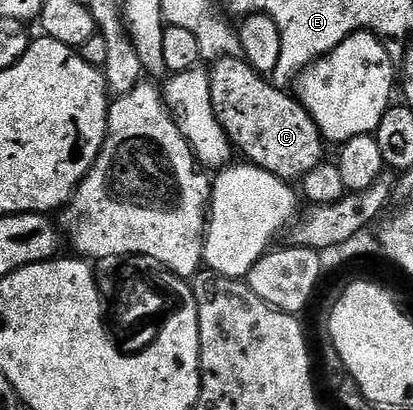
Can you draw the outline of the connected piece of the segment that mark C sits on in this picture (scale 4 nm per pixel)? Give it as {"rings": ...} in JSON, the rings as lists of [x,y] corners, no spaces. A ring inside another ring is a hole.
{"rings":[[[247,57],[241,58],[219,58],[211,63],[208,70],[210,80],[210,104],[214,104],[214,116],[218,124],[222,124],[224,131],[228,133],[228,140],[237,151],[245,154],[251,165],[262,168],[274,176],[278,176],[289,184],[299,183],[314,168],[325,161],[326,143],[320,135],[318,124],[306,112],[306,108],[287,89],[273,84],[265,75],[250,65]]]}

